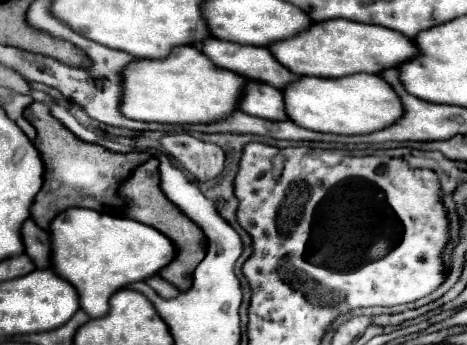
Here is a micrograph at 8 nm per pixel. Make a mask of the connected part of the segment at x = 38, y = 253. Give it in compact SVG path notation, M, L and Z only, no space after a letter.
M32 218L22 224L22 244L24 252L34 260L36 268L50 266L50 236L46 230L38 228Z

